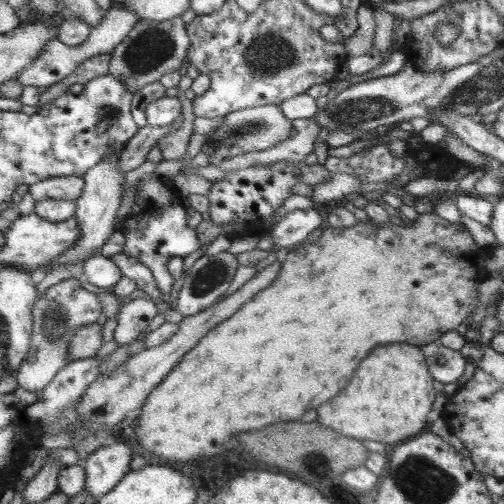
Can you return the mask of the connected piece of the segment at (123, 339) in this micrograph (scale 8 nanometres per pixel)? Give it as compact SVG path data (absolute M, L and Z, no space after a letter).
M143 298L129 299L128 302L121 303L113 332L118 346L131 343L140 334L146 333L149 322L159 313L158 310L157 303Z

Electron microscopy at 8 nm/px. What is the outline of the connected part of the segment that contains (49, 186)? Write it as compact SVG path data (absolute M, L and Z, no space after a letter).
M62 176L38 181L29 186L34 202L50 198L52 200L75 201L84 188L84 180L80 176Z

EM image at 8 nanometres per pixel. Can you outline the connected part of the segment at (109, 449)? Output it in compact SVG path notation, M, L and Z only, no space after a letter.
M111 441L98 448L83 462L88 494L98 501L106 492L110 492L122 477L130 472L132 452L122 442Z

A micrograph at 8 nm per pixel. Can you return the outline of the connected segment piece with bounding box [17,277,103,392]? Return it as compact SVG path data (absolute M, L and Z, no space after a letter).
M66 278L52 285L37 298L32 309L33 332L30 350L18 369L18 386L32 392L42 390L68 363L68 341L74 337L76 329L86 323L96 323L100 318L103 312L98 295L84 289L80 284L81 278Z

